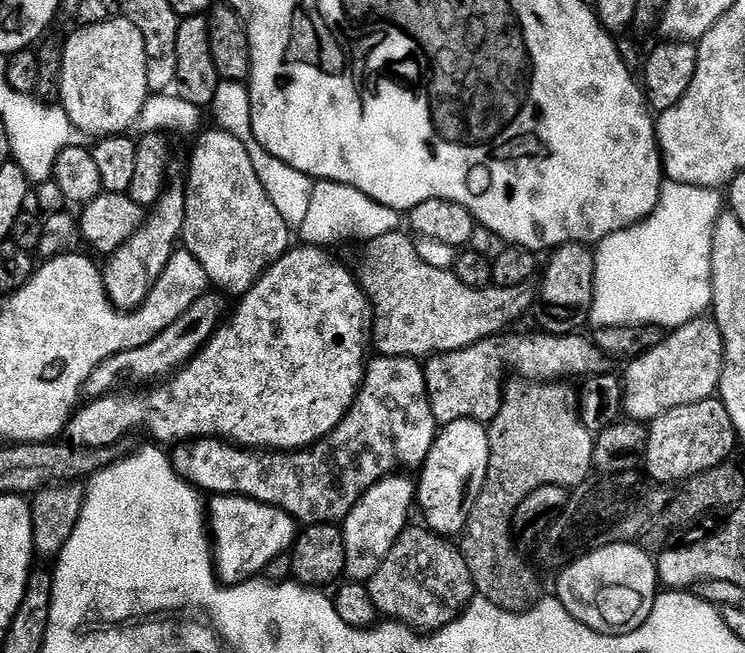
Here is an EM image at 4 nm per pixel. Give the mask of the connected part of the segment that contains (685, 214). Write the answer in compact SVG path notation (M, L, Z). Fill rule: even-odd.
M672 182L672 183L669 183L669 184L668 184L668 185L667 185L667 188L666 188L666 195L665 195L665 196L664 196L664 197L663 197L663 200L662 200L662 207L661 207L661 208L660 208L660 209L659 209L659 211L657 211L657 212L656 212L656 213L655 213L655 215L653 215L653 216L652 216L652 217L651 217L651 218L649 218L649 219L647 219L647 220L644 220L644 221L642 221L642 223L641 223L641 224L634 224L634 225L632 225L632 227L630 227L630 228L624 228L624 229L623 229L623 231L621 231L621 232L615 232L615 233L614 233L614 235L613 235L613 236L607 236L607 238L605 238L605 239L604 239L604 240L601 240L601 241L600 241L600 243L599 243L599 245L598 245L598 253L597 253L597 265L596 265L596 297L595 297L595 298L594 298L594 302L593 302L593 303L592 303L592 310L591 310L591 313L590 313L590 320L591 320L591 323L593 323L593 322L594 322L594 323L596 323L596 324L600 324L600 325L599 325L599 327L600 327L600 328L601 328L601 329L606 329L606 328L631 328L631 327L633 327L633 326L655 326L655 327L657 327L657 328L659 328L659 329L661 329L661 330L675 330L675 329L678 329L678 328L681 328L681 326L682 326L682 325L684 325L684 324L689 324L689 322L690 322L690 321L691 321L691 320L695 320L695 319L697 319L697 318L700 318L700 317L703 317L703 316L704 316L704 315L705 315L705 313L707 313L707 312L704 312L704 311L706 311L706 310L707 310L707 308L708 308L708 311L709 311L709 309L711 309L711 308L712 308L712 307L713 307L713 304L714 304L714 291L713 291L713 287L712 287L712 246L711 246L711 243L708 243L708 242L710 242L710 241L711 241L711 240L713 240L713 238L715 238L715 236L716 236L716 223L717 223L717 222L719 222L719 221L720 221L720 218L721 218L721 215L722 215L722 213L723 213L723 212L724 212L724 211L725 211L725 208L726 208L726 200L725 200L725 197L724 197L724 200L723 200L723 198L722 198L722 197L720 197L720 195L721 195L721 193L720 193L720 192L719 192L719 191L717 191L717 189L714 189L714 188L699 188L699 186L698 186L698 185L690 185L690 184L675 184L675 183L673 183L673 182ZM703 232L704 232L704 236L705 236L705 241L708 241L708 242L704 242L704 244L684 244L684 243L686 243L686 242L687 242L687 240L688 240L688 235L692 235L692 236L700 236L700 235L702 235L702 234L703 234Z

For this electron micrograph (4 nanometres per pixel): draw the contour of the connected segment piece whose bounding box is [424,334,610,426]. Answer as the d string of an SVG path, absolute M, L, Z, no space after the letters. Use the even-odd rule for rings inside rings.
M501 334L490 340L480 340L474 346L457 352L441 352L427 361L424 376L428 380L428 397L432 400L432 409L437 425L443 426L459 420L479 420L492 422L499 417L506 406L506 379L504 368L513 368L517 377L528 382L564 382L568 376L588 376L595 378L609 371L609 353L600 347L595 339L588 336L512 336Z

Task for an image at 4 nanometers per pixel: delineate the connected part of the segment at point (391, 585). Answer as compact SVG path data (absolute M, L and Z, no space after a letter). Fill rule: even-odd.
M409 526L401 534L400 541L392 547L392 551L383 557L382 563L370 579L370 595L377 607L393 621L407 624L421 634L439 632L453 619L452 608L459 604L471 605L477 599L476 583L468 565L468 558L459 547L456 548L451 539L439 536L427 527Z

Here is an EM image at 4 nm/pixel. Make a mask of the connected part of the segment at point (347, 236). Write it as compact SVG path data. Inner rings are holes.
M326 180L315 185L309 218L302 227L303 243L308 246L332 246L328 244L336 244L339 240L371 242L388 235L388 216L389 208L362 194L362 190L352 188L349 184L335 184L332 180Z

